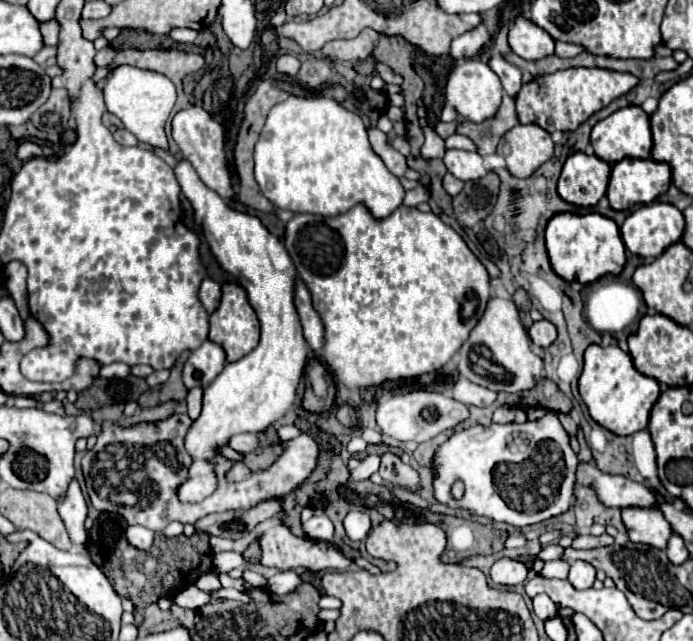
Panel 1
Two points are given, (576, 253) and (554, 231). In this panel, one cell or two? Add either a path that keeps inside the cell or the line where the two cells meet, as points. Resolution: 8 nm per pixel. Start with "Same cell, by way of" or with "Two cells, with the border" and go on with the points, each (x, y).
Same cell, by way of (561, 262)

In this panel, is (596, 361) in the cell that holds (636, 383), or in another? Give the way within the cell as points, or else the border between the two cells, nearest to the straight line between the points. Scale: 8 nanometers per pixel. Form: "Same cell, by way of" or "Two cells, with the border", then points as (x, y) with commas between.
Same cell, by way of (623, 380), (612, 378), (602, 364)

